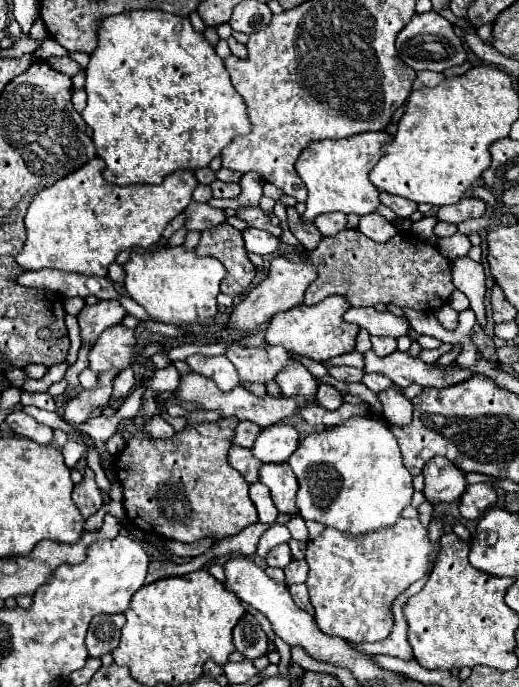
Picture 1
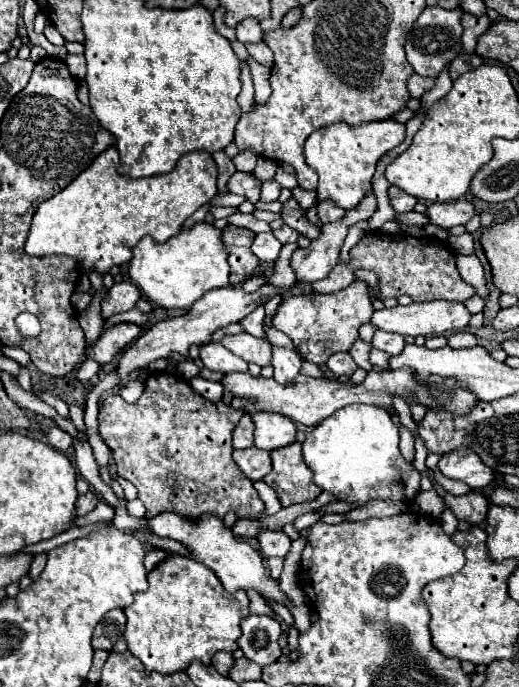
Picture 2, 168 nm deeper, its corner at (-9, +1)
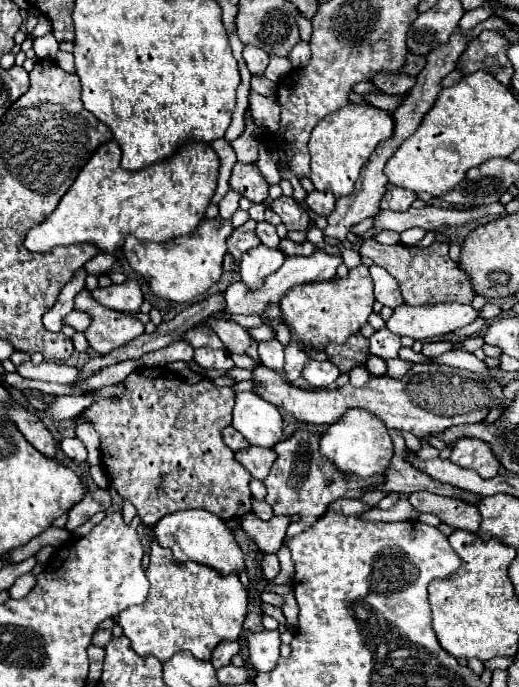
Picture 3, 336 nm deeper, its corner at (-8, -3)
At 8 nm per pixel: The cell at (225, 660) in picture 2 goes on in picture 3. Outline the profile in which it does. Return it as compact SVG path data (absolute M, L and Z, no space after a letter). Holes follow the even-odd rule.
M228 641L220 643L220 645L214 649L214 653L212 653L212 665L214 665L214 669L220 669L220 667L228 665L230 659L232 659L238 651L240 651L240 643L228 643Z

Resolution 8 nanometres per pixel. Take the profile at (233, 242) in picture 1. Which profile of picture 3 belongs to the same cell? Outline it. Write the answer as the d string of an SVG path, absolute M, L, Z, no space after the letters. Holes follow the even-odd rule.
M250 219L250 221L244 223L242 227L236 227L234 233L230 235L230 239L228 239L228 249L236 255L236 259L240 259L240 255L244 255L248 249L260 245L260 239L256 237L254 229L256 229L256 221Z

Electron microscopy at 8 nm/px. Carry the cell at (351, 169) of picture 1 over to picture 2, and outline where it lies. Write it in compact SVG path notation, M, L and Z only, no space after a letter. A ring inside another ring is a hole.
M395 119L373 121L365 125L333 123L317 129L305 143L307 165L319 175L317 201L331 199L343 209L353 209L371 191L371 179L381 155L397 147L405 139L405 125Z

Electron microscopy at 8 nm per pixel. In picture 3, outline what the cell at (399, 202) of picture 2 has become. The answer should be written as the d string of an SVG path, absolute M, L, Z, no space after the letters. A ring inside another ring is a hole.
M394 185L386 187L386 193L380 201L380 209L390 209L390 211L406 211L412 201L416 199L416 193L408 191L408 189L400 189Z

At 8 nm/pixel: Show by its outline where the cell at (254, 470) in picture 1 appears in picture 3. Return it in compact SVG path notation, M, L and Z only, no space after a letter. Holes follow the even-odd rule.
M248 447L242 451L236 451L236 461L242 463L248 469L248 473L260 481L264 481L268 477L268 473L274 465L274 459L276 459L276 453L272 449Z

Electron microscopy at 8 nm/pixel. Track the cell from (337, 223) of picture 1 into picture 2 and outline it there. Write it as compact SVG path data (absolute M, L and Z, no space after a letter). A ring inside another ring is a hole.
M321 201L321 203L317 203L317 215L319 215L321 223L333 223L345 215L345 209L337 209L337 205L333 205L333 201Z

